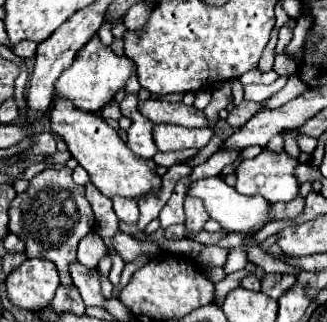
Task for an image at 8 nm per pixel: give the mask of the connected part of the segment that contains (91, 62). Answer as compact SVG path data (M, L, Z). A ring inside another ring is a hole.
M93 35L75 55L75 61L69 69L65 69L55 83L55 97L67 97L79 109L97 113L103 105L113 101L115 93L125 87L127 79L135 73L135 63L125 55L115 55L111 47L103 45L97 35Z

